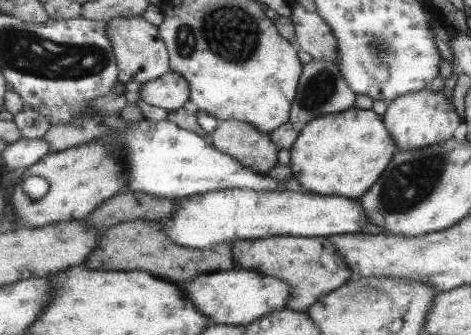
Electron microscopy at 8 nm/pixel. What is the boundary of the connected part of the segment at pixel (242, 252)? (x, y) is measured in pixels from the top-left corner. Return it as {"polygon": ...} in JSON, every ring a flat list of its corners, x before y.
{"polygon":[[276,235,259,239,235,240,231,244,236,269,266,273,291,286,286,310,306,313,322,296,336,291,353,275,326,237]]}

